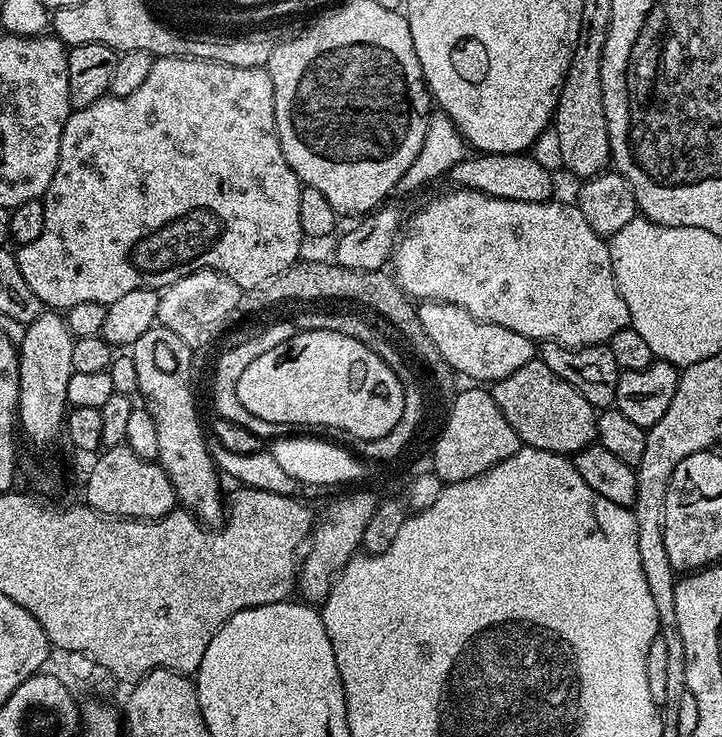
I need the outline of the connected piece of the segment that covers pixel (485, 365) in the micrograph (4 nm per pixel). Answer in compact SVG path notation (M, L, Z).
M425 300L417 307L419 321L427 335L437 346L443 358L461 377L469 376L472 382L495 382L522 370L537 355L533 340L506 330L506 326L477 320L462 306L447 304L441 300Z

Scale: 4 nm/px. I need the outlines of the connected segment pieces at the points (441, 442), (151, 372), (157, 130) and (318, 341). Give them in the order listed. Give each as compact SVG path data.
M468 386L458 391L456 399L451 401L448 417L444 420L444 429L432 448L431 471L444 484L462 482L466 478L474 478L490 466L510 458L521 448L518 434L506 422L502 410L494 402L491 391L484 386Z
M153 326L130 346L134 370L138 370L138 396L150 410L154 426L158 426L159 463L170 478L176 499L201 524L216 526L226 516L226 496L220 493L221 473L212 460L200 416L196 413L196 396L192 393L192 356L194 350L174 334Z
M162 56L153 59L150 75L142 86L138 86L138 90L125 96L109 94L90 106L75 109L69 115L62 130L58 166L42 197L46 223L42 226L42 234L38 234L34 242L21 244L15 249L18 270L22 270L22 278L26 278L30 290L34 290L40 301L52 310L67 310L78 306L78 302L98 302L107 306L118 302L122 294L130 294L130 290L163 290L169 284L178 282L178 278L186 278L207 268L229 276L242 290L254 288L265 282L266 278L282 274L301 259L300 243L306 240L302 221L298 218L301 187L300 179L294 170L290 170L282 154L276 133L274 82L270 82L267 67L243 68L209 60L191 60L189 56Z
M334 330L297 331L282 346L266 350L246 366L242 378L238 378L238 402L246 406L249 416L266 422L282 422L289 426L313 424L316 428L337 428L356 440L371 442L382 438L394 429L403 412L403 388L405 381L394 374L390 366L370 346L358 342L358 338L346 338Z

